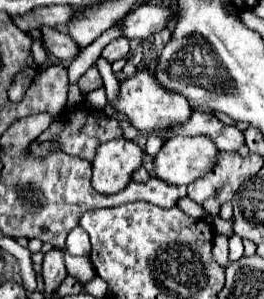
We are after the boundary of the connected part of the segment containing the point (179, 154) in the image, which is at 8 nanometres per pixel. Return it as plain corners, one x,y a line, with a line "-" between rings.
170,137
154,155
154,177
168,185
190,185
210,173
216,153
208,137

